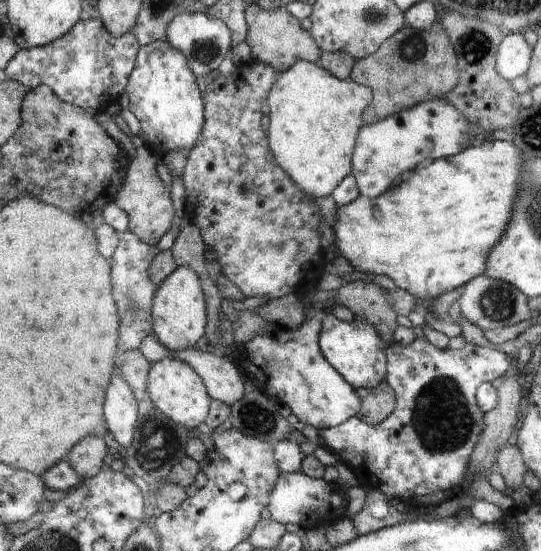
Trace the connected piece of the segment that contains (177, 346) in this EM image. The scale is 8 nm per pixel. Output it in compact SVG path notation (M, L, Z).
M177 267L158 287L153 301L153 334L167 350L184 351L194 347L206 334L206 298L202 291L202 282L190 268Z

